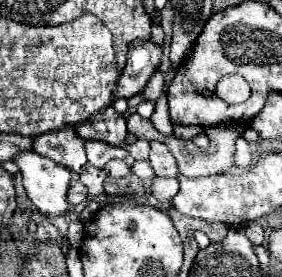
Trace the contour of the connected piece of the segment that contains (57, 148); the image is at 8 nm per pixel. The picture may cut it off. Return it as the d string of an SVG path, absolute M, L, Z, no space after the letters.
M71 126L61 128L59 132L47 132L43 136L33 138L33 150L53 160L55 164L69 168L71 172L85 172L85 140L79 138L79 134Z

